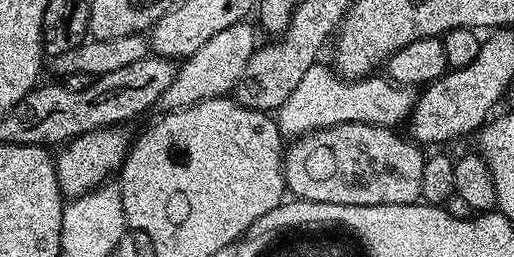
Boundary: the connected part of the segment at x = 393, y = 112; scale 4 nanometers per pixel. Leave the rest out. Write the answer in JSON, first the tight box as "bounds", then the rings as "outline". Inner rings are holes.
{"bounds":[276,62,415,138],"outline":[[[315,62],[304,78],[300,78],[296,90],[292,90],[276,110],[278,129],[283,137],[297,138],[337,124],[378,124],[381,128],[398,126],[413,112],[415,93],[409,87],[391,82],[385,75],[378,75],[347,78],[339,76],[333,67],[325,68],[322,62]]]}

